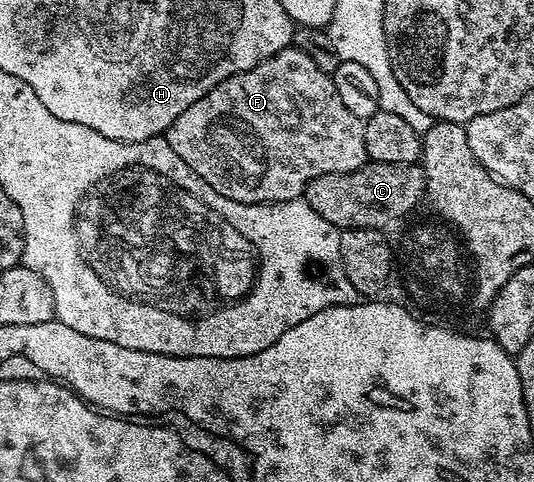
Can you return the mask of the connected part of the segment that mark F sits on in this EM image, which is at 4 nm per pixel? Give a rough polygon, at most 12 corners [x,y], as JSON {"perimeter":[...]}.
{"perimeter":[[288,47],[167,128],[221,195],[367,164],[364,118]]}

